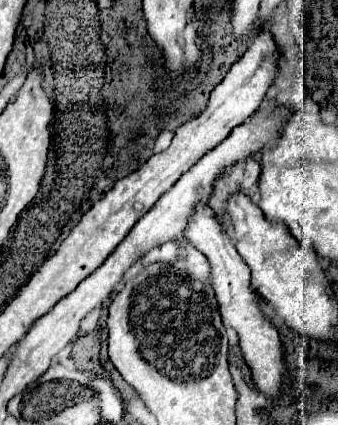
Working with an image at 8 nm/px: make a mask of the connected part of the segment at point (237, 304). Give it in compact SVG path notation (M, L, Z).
M198 202L188 218L186 228L184 228L184 238L188 240L188 244L196 246L208 258L210 278L212 278L216 298L220 302L220 312L222 312L224 324L232 326L238 332L240 350L244 354L244 360L252 368L252 378L254 378L256 386L268 398L274 398L274 394L278 392L282 368L284 368L280 338L278 338L276 328L270 322L264 322L262 310L258 308L256 294L250 288L250 270L246 268L246 262L242 260L242 256L238 256L232 236L228 234L226 226L216 218L214 210L210 206Z

